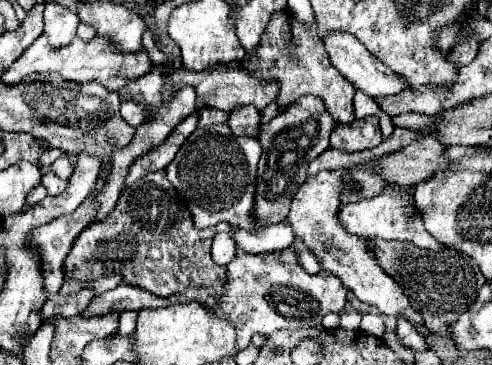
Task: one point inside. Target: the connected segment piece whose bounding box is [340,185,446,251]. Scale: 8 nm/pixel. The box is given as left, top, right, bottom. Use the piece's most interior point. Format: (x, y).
(393, 214)

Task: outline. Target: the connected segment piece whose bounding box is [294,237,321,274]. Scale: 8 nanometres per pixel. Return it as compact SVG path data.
M296 237L294 247L300 251L300 265L310 274L317 274L321 271L318 259L304 245L304 241L300 237Z

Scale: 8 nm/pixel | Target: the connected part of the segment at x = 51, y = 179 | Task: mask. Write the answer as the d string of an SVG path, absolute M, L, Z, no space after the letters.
M44 175L44 177L42 177L42 185L46 187L48 195L60 195L60 193L68 187L68 181L56 179L54 175Z

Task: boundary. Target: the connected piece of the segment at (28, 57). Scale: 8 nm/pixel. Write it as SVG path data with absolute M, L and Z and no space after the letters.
M40 35L28 51L10 67L4 71L2 79L4 83L18 83L18 79L24 79L30 73L60 73L64 79L74 83L88 83L98 81L104 83L104 87L118 91L128 83L128 79L138 79L138 75L146 75L152 69L152 59L148 57L148 51L142 47L138 53L124 53L118 49L118 45L102 35L92 37L90 41L82 41L74 37L74 41L66 47L52 47L48 43L46 35Z

